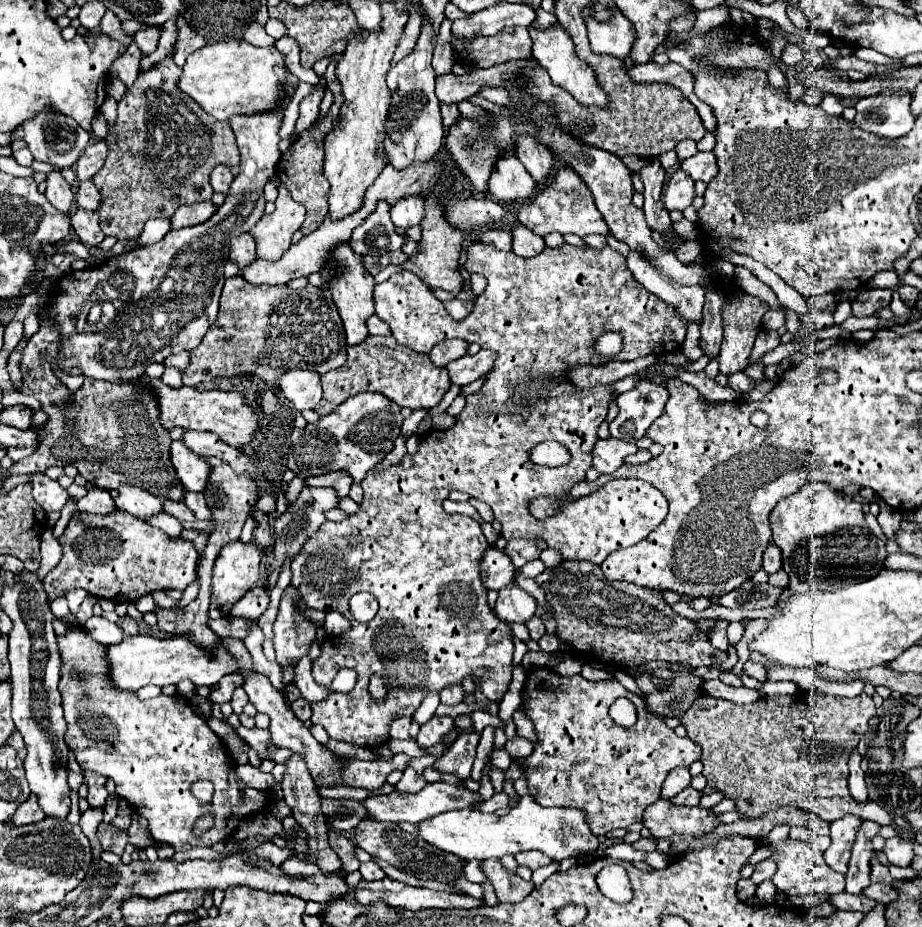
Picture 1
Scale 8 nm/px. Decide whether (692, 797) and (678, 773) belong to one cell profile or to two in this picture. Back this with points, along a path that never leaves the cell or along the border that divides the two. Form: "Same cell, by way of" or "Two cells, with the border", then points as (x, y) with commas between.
Two cells, with the border (670, 799), (673, 799), (679, 792), (682, 792), (690, 785)

